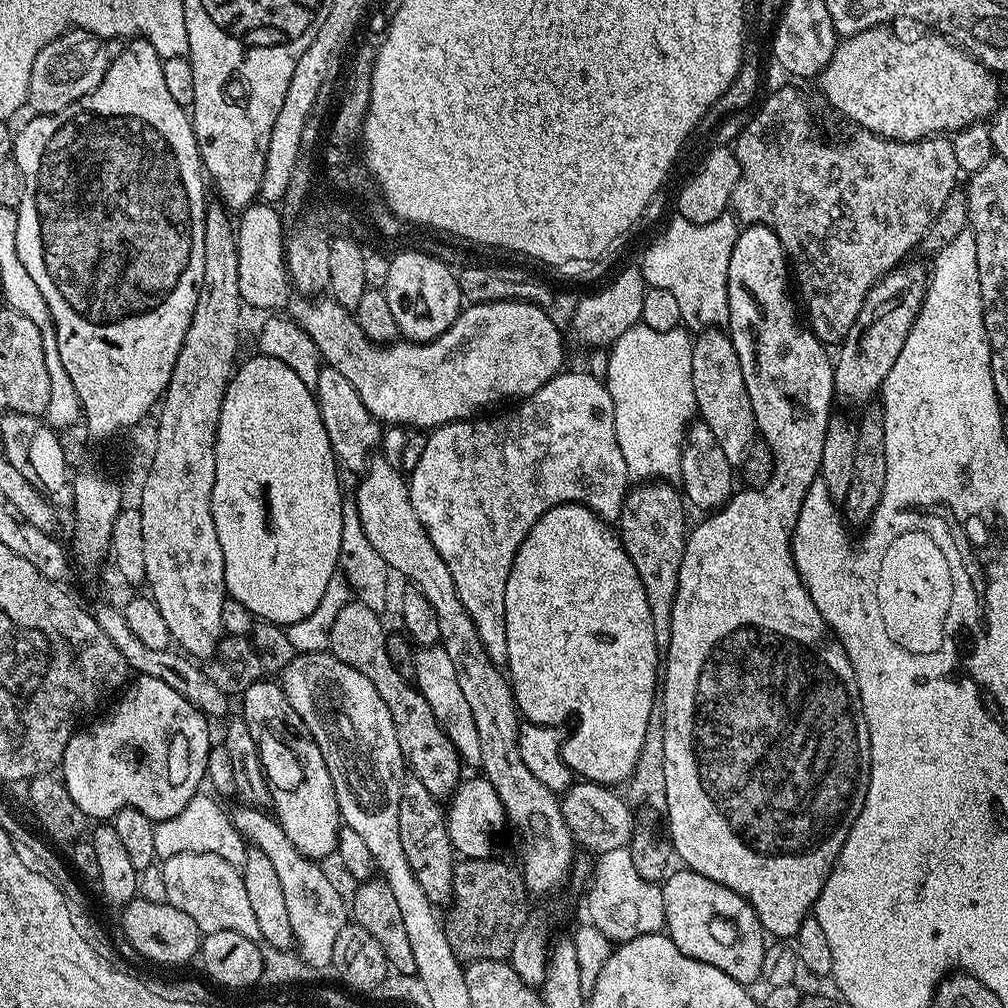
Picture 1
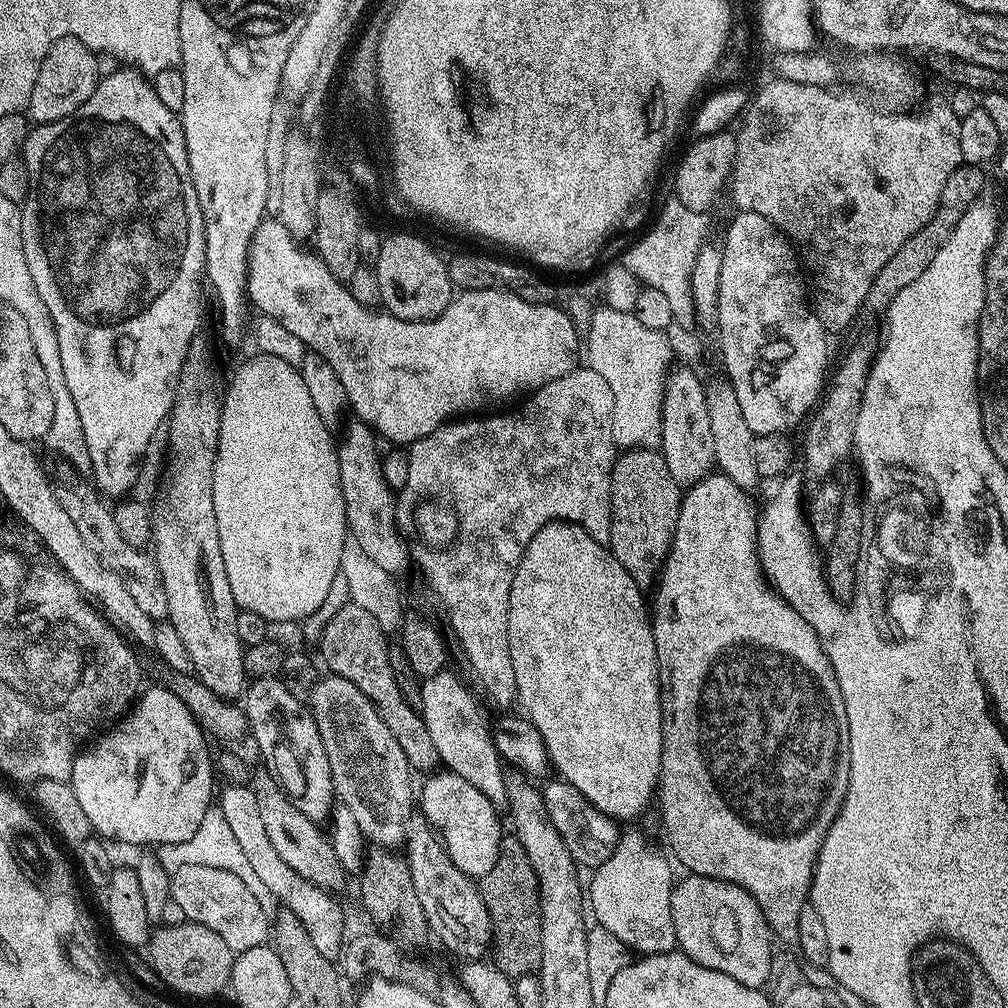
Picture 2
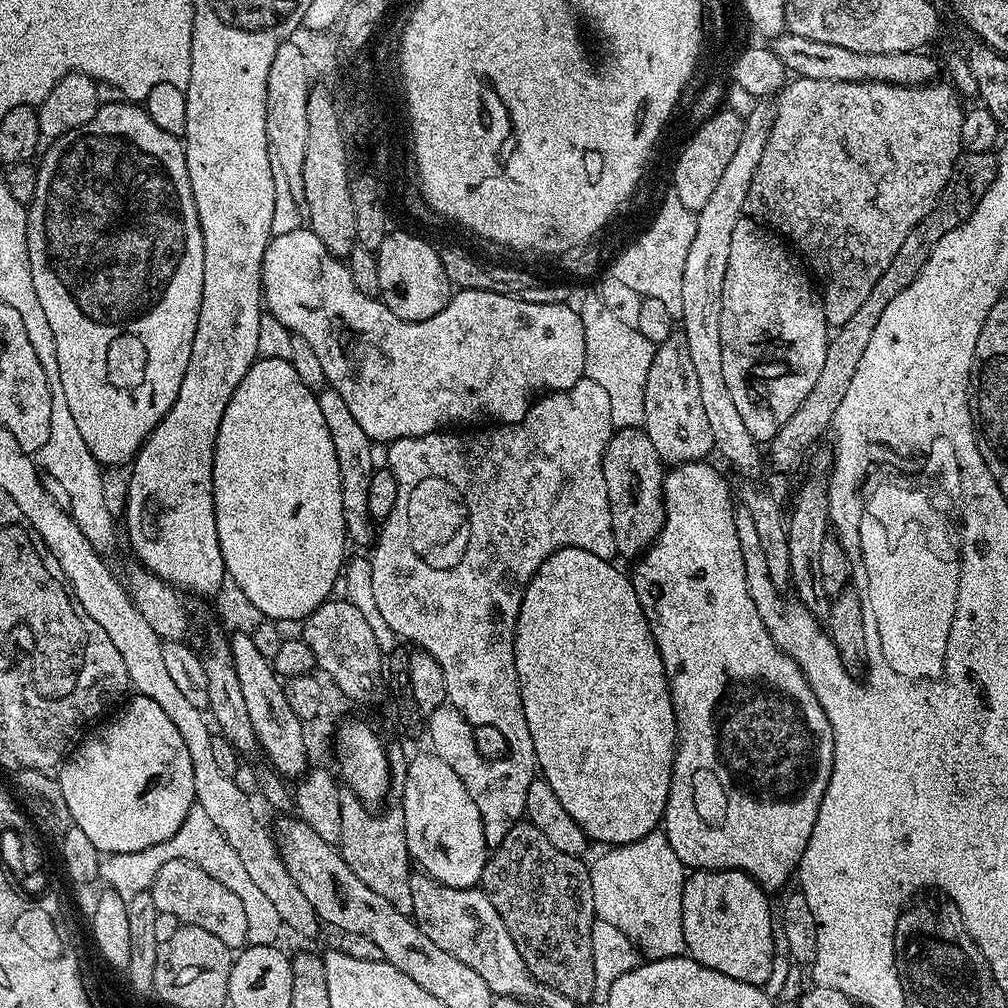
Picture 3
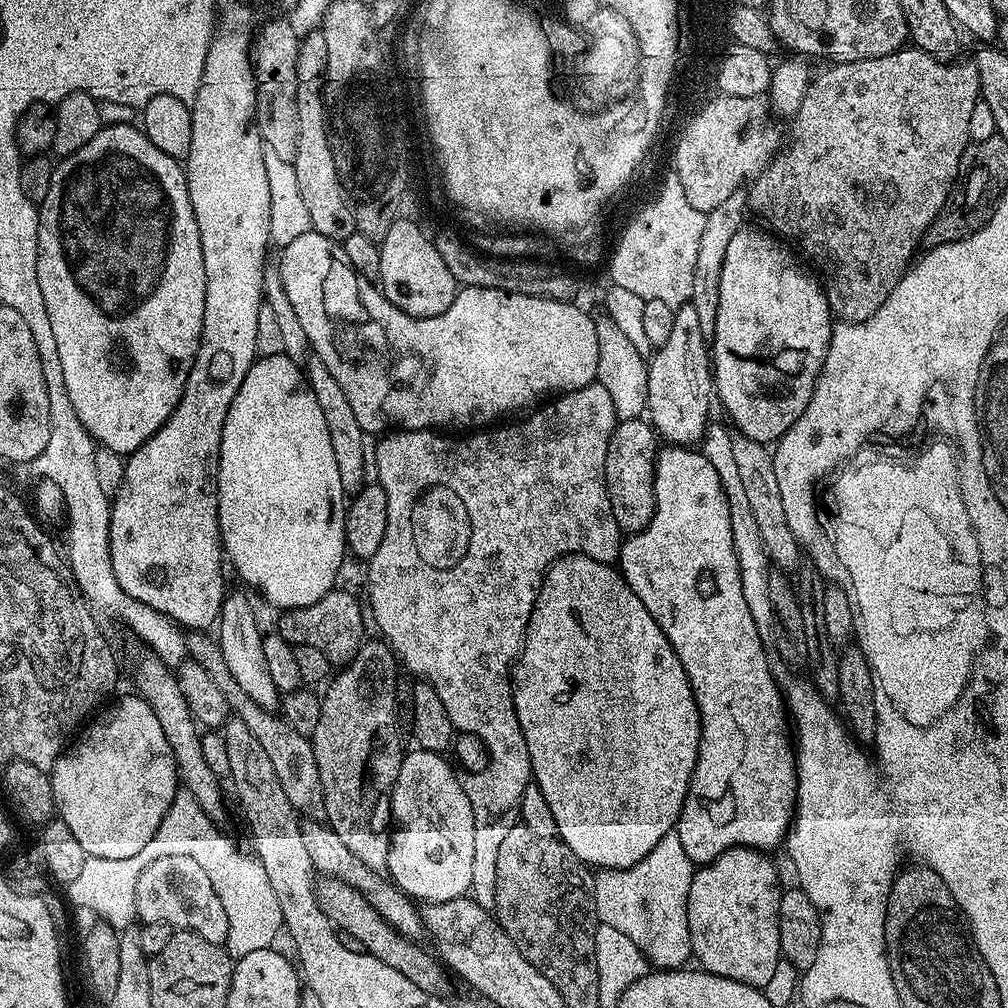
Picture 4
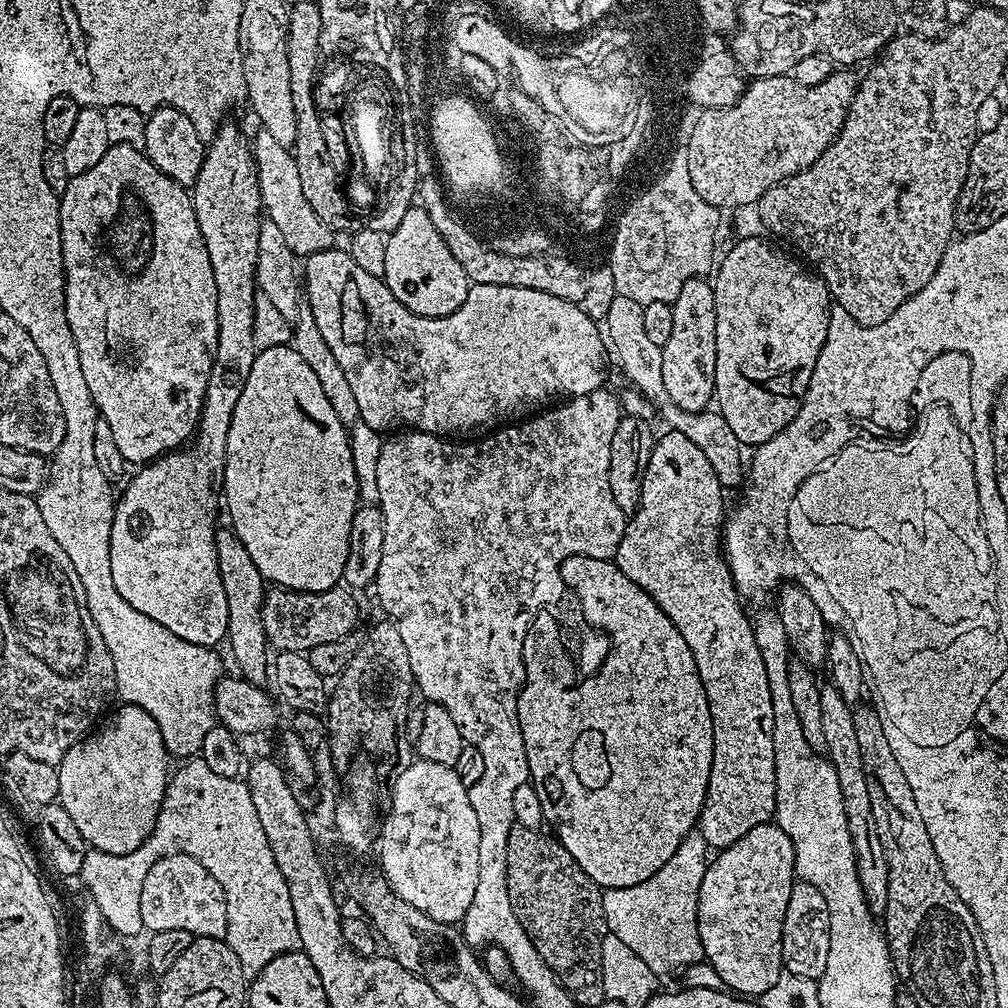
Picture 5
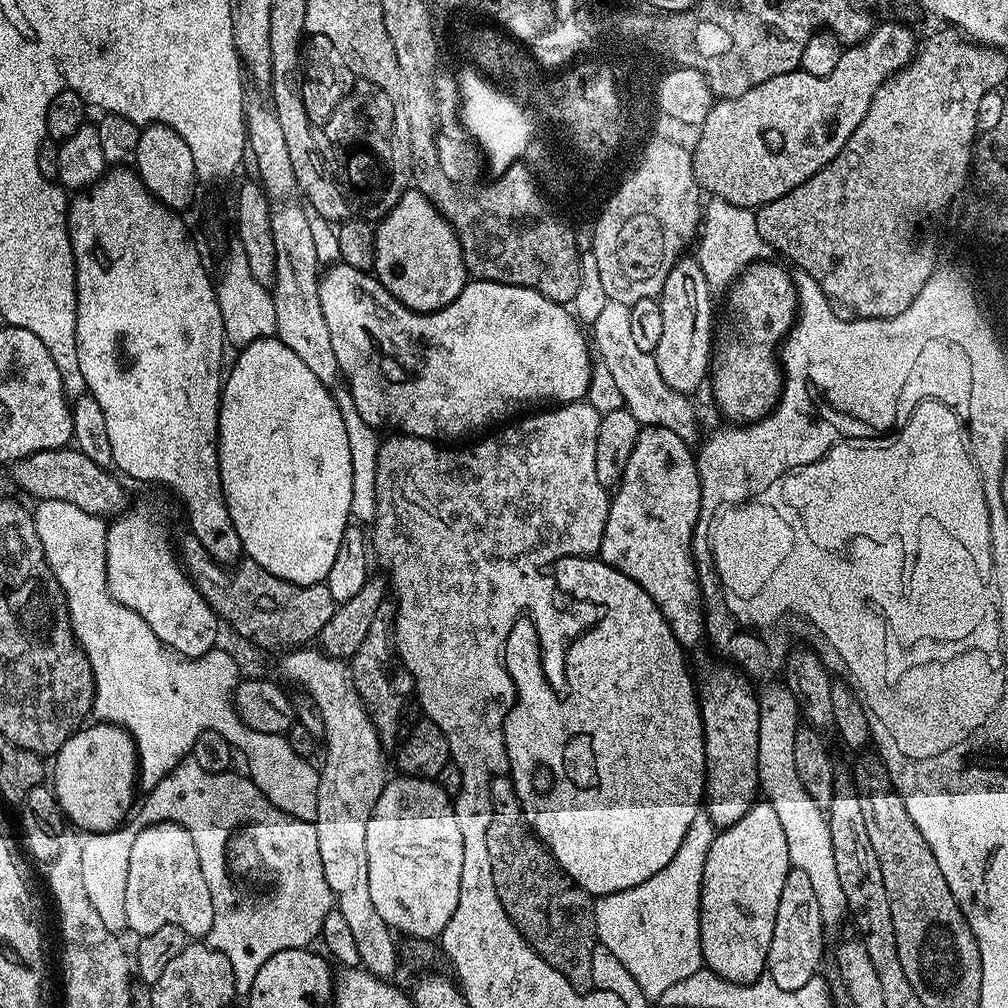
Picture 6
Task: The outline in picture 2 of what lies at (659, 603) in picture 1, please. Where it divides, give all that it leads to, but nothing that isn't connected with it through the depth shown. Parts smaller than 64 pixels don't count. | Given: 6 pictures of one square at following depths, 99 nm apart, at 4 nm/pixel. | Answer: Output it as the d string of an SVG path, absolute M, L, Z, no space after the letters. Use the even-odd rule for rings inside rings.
M651 449L625 451L612 472L612 538L614 558L626 566L630 578L642 590L653 587L659 577L678 526L681 485L674 482L663 455Z

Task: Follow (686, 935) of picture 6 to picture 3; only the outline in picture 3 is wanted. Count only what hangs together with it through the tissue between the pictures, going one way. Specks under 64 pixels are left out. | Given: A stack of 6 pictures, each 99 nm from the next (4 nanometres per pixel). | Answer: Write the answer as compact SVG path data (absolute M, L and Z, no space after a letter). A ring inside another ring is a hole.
M662 830L646 834L638 842L609 847L590 864L590 882L594 890L594 910L599 919L616 926L636 945L648 960L661 960L685 955L682 930L682 894L686 879L686 865L674 854L674 846Z

